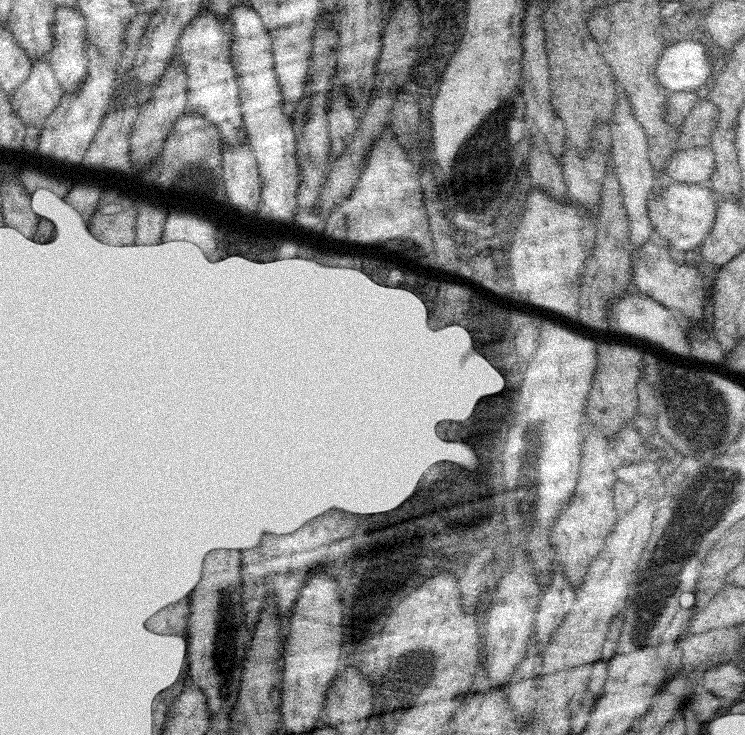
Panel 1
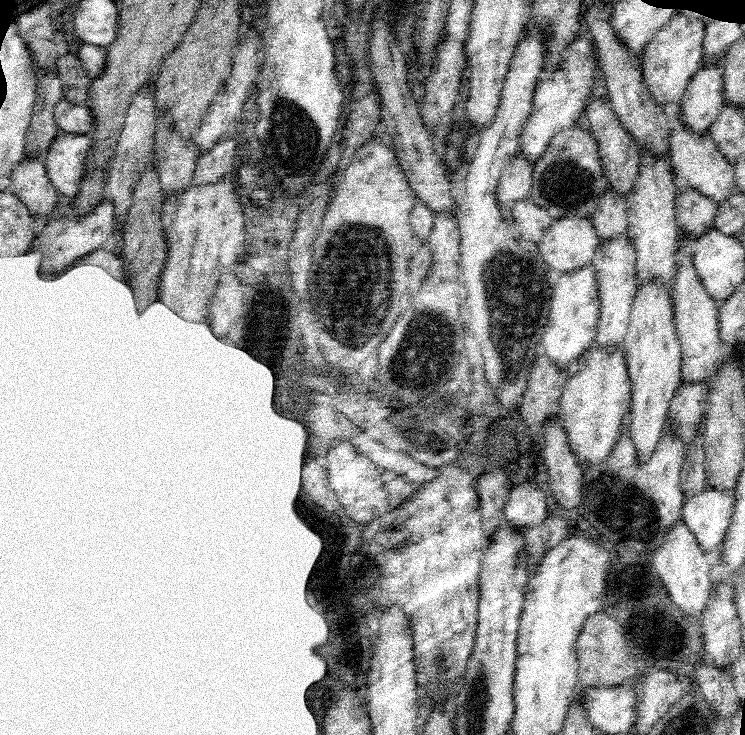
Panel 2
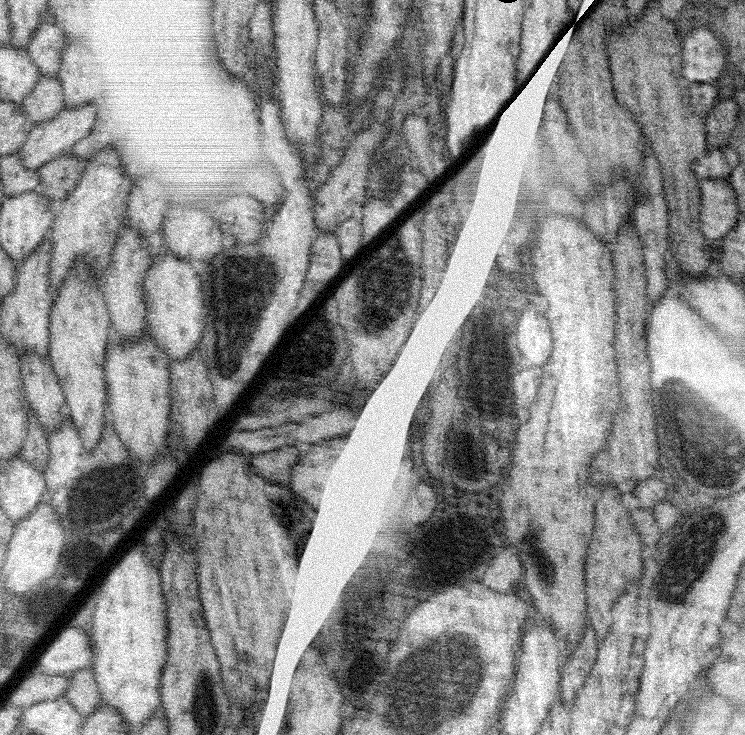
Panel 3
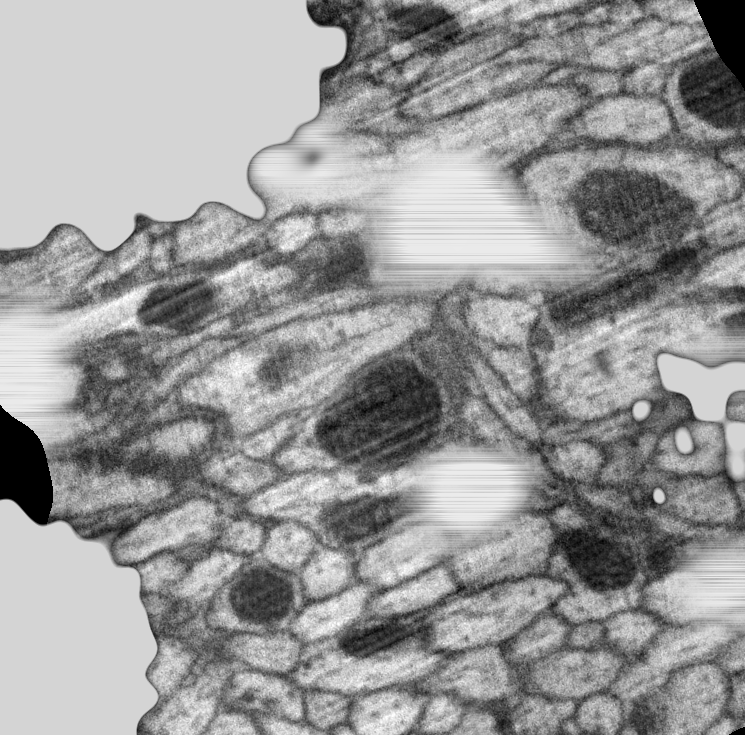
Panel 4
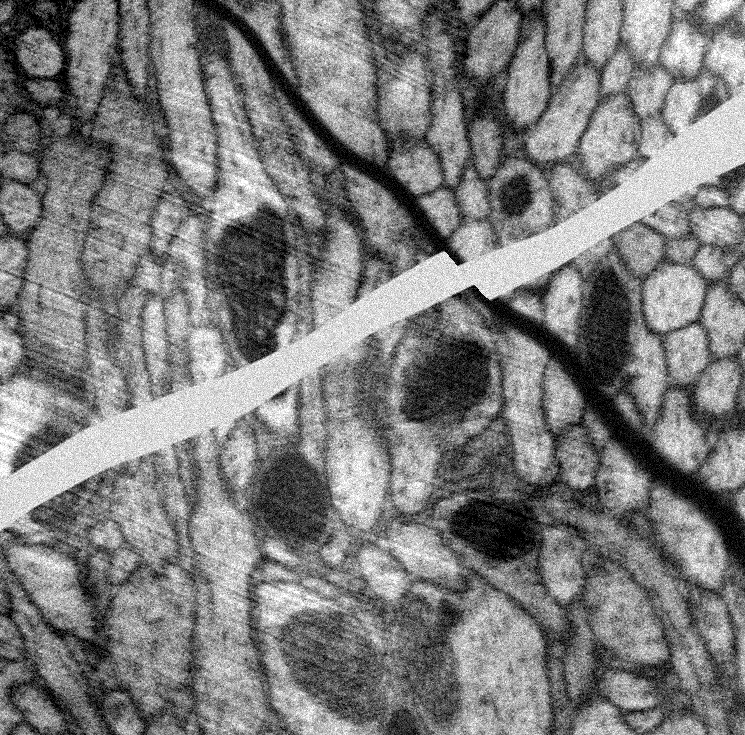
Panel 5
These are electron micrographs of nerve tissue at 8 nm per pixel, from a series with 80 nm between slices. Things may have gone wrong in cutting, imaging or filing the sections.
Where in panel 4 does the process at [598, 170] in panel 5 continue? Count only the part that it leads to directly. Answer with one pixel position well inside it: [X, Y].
[232, 734]

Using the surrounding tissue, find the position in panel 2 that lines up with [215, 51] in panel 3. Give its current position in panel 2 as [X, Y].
[565, 70]

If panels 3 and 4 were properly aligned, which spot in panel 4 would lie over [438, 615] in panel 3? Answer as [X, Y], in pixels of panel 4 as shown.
[577, 232]

